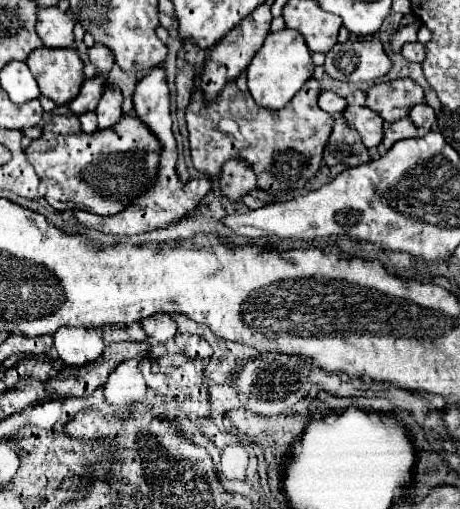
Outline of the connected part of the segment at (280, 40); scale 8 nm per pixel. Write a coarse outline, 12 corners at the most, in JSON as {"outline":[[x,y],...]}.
{"outline":[[271,32],[247,68],[259,106],[279,110],[313,74],[299,32]]}

